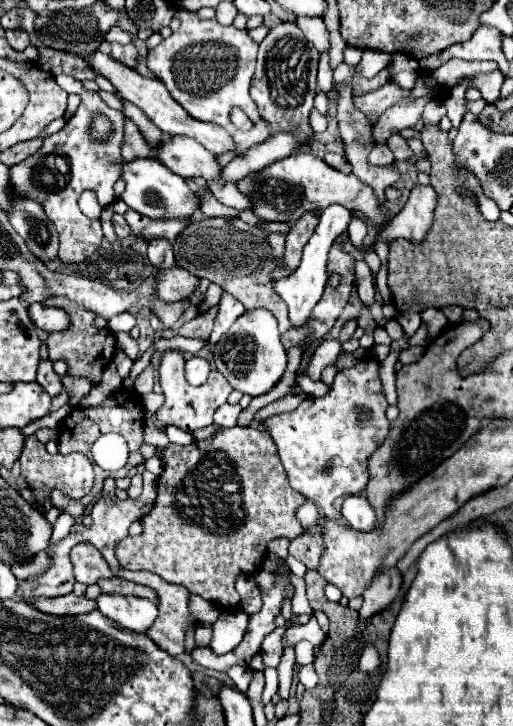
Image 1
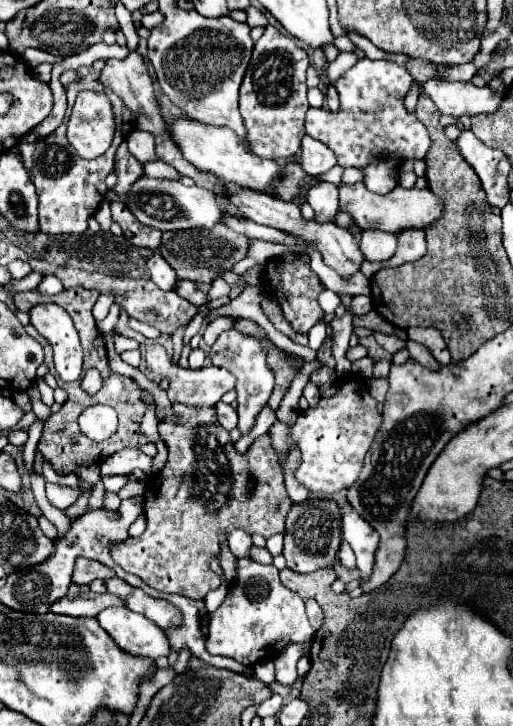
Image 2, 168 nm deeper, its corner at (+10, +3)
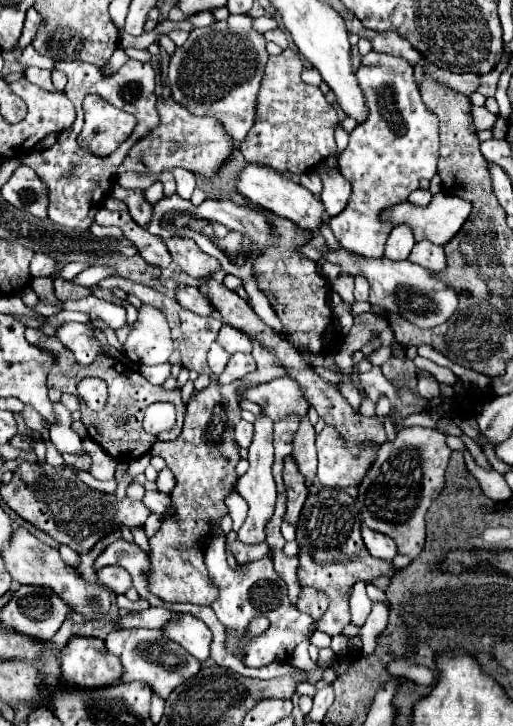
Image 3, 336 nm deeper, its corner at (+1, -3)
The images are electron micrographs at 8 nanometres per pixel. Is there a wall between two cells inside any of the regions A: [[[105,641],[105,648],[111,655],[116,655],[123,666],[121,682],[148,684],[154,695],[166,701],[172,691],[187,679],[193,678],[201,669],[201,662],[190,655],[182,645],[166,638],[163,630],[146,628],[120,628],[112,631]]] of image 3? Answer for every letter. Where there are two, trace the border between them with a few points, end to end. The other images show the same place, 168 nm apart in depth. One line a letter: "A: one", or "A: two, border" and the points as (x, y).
A: one

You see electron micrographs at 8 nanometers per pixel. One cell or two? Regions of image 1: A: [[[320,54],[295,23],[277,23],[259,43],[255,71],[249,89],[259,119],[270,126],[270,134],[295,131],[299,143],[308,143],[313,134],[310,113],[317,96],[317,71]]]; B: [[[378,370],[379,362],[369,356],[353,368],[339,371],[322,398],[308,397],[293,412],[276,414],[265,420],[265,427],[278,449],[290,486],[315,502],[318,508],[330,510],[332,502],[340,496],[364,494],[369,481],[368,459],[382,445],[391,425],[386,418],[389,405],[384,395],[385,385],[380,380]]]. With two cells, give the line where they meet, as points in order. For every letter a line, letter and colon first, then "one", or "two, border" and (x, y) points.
A: one
B: one

